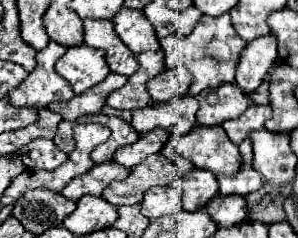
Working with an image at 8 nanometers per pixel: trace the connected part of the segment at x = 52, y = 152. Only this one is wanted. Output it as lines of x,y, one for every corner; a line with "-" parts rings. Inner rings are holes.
38,138
34,142
28,142
28,146
22,146
22,150
18,150
18,156
26,164
26,168
40,170
54,170
68,160
68,156
52,140
44,138

